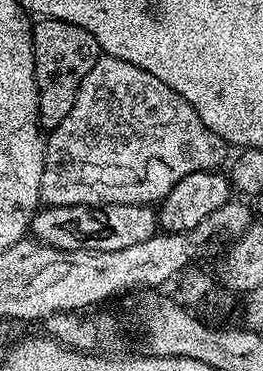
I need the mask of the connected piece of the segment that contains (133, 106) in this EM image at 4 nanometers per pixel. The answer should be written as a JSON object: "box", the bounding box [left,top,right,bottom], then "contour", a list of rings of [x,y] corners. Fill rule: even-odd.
{"box":[39,55,229,207],"contour":[[[103,55],[95,62],[89,75],[85,75],[85,79],[77,91],[77,103],[73,103],[73,111],[69,111],[69,115],[65,115],[65,119],[61,119],[59,126],[50,130],[49,136],[46,138],[39,199],[47,207],[57,205],[116,205],[117,203],[151,205],[162,202],[163,198],[167,196],[167,192],[181,179],[185,179],[185,175],[193,175],[197,171],[218,170],[222,166],[219,164],[223,160],[225,160],[224,162],[228,160],[227,152],[229,152],[227,142],[222,141],[213,131],[209,131],[209,127],[205,127],[205,123],[201,123],[197,111],[193,111],[193,107],[189,107],[189,103],[185,103],[185,99],[181,99],[181,95],[177,95],[172,89],[165,87],[165,83],[161,83],[161,79],[149,75],[149,71],[141,71],[141,67],[133,67],[133,63],[125,63],[125,59]]]}

